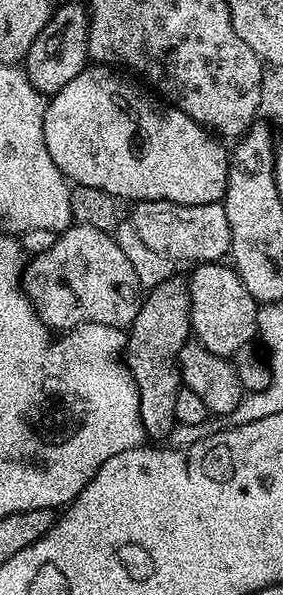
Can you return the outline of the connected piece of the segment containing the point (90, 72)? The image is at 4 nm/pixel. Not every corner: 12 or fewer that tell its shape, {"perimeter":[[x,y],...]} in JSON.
{"perimeter":[[111,66],[47,100],[72,185],[220,203],[228,149]]}

